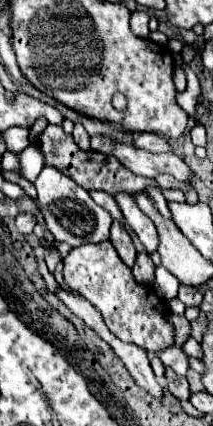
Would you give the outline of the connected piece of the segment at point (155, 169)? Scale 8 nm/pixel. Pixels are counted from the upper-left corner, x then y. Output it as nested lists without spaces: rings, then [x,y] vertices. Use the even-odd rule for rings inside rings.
[[[102,135],[92,137],[92,149],[98,153],[114,155],[132,173],[148,177],[148,179],[154,179],[158,173],[168,173],[182,183],[190,183],[194,177],[192,169],[174,153],[148,153],[134,145],[116,143]]]

